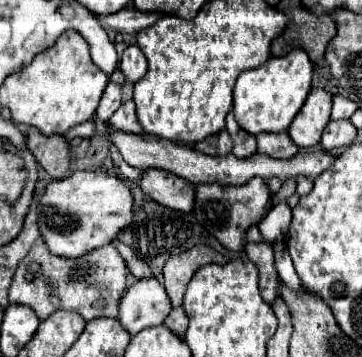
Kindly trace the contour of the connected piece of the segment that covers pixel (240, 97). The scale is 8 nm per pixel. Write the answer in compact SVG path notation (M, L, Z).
M293 48L287 56L271 56L255 70L241 72L233 94L233 114L243 130L249 134L259 132L285 132L311 90L313 64L305 50Z

